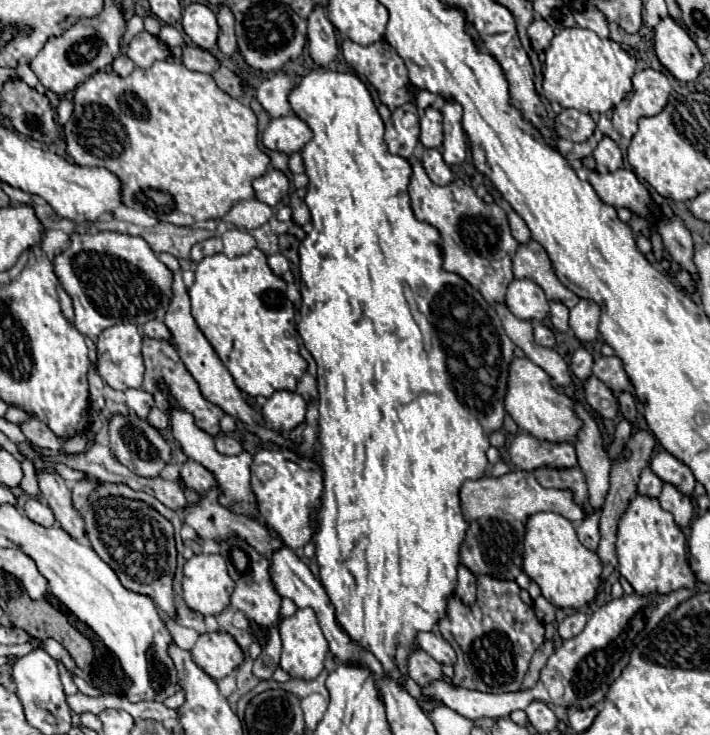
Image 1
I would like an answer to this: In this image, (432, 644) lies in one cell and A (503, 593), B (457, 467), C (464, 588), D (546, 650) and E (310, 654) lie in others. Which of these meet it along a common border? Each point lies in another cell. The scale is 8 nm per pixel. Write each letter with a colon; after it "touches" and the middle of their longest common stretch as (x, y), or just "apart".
A: touches (449, 644)
B: touches (419, 633)
C: apart
D: apart
E: apart

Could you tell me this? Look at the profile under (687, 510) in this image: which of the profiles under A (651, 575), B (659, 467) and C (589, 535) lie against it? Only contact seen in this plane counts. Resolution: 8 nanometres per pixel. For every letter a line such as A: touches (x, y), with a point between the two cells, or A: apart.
A: touches (668, 512)
B: touches (678, 488)
C: apart

